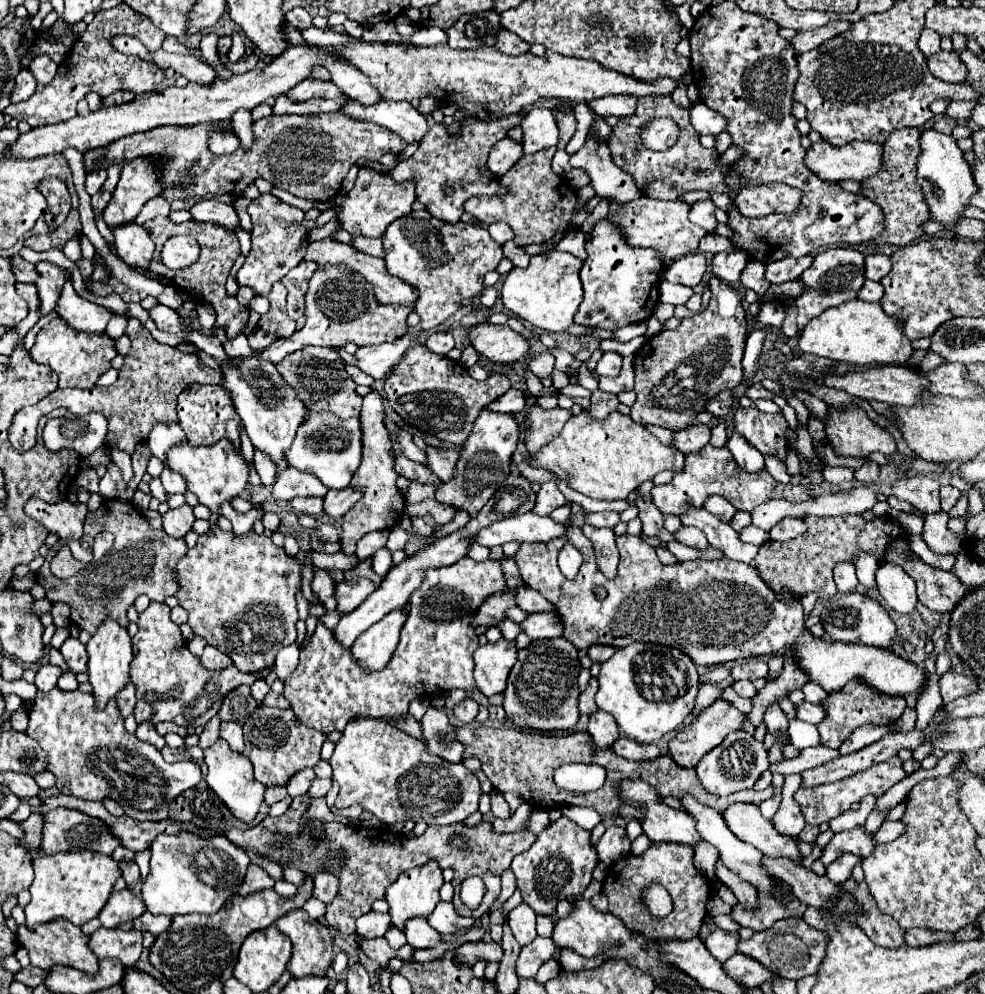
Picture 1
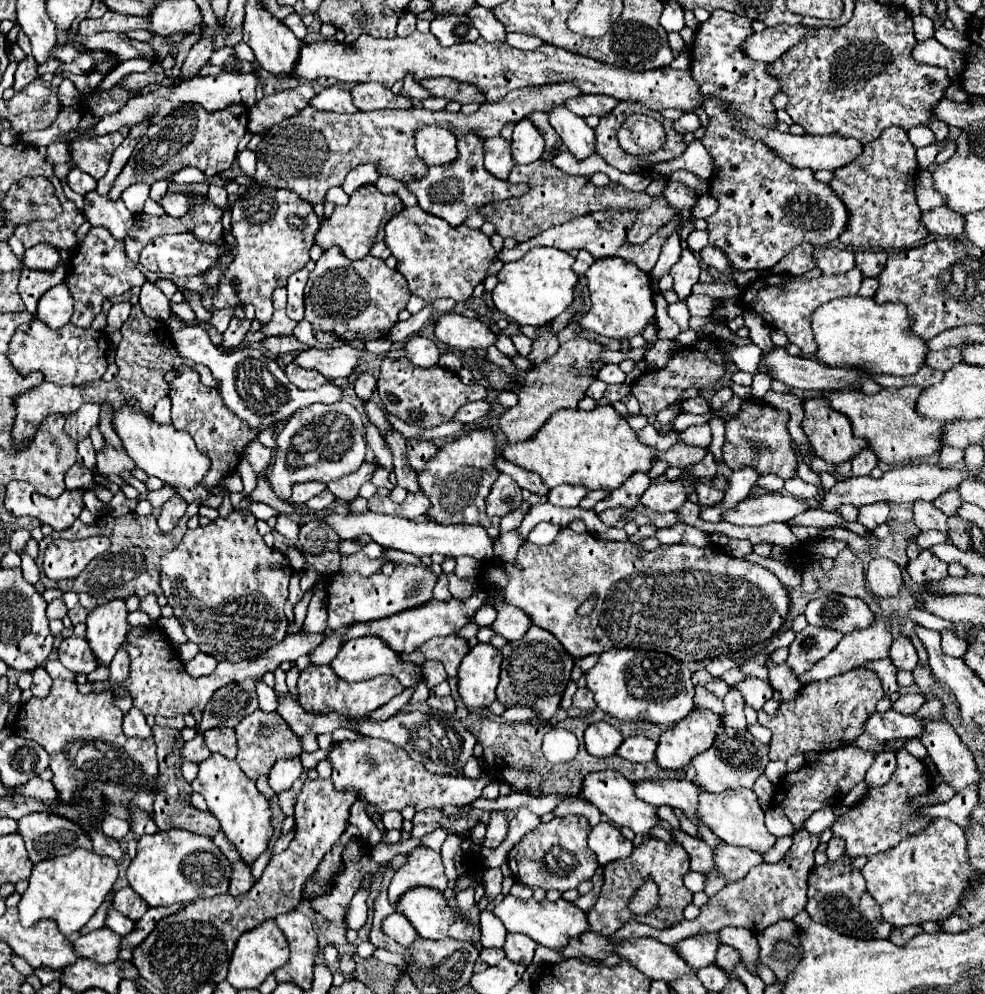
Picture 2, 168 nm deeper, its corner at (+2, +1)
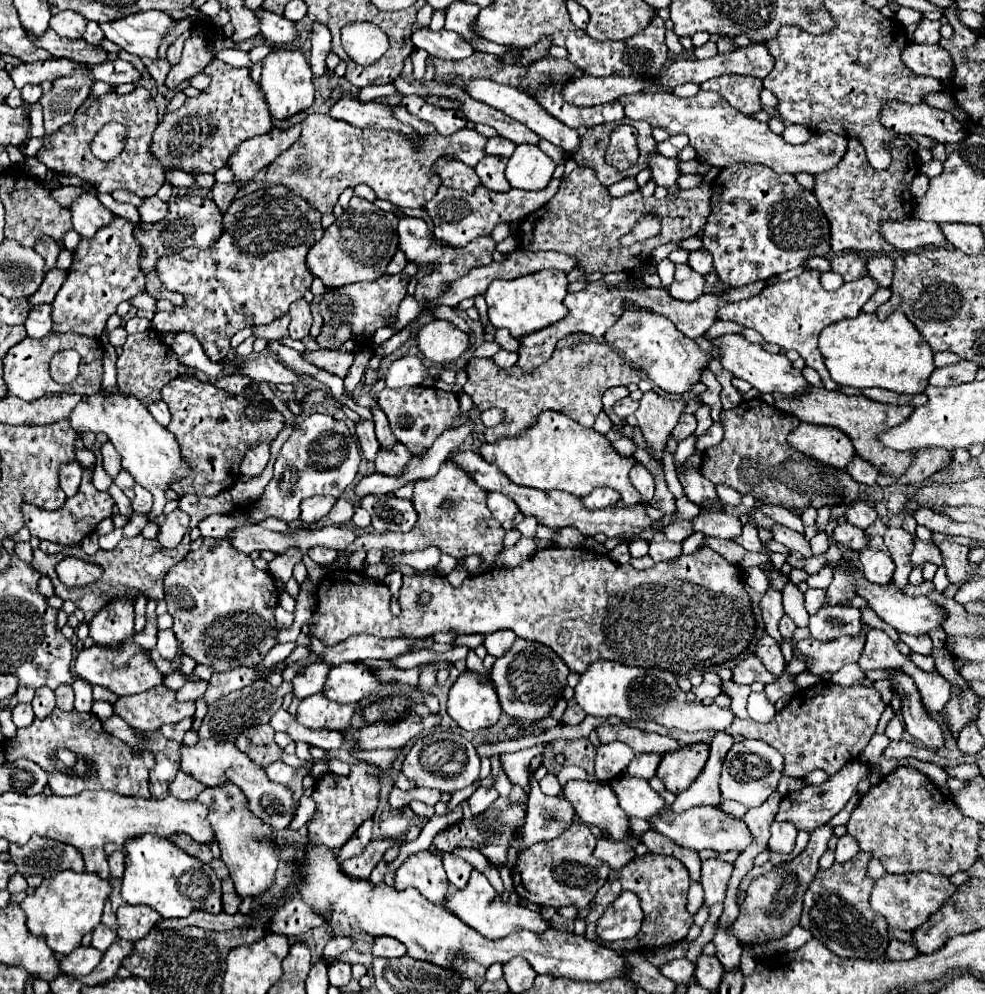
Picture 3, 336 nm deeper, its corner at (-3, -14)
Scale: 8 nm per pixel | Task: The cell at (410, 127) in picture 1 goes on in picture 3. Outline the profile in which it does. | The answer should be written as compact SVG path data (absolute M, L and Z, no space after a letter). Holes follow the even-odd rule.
M441 157L435 161L433 171L439 175L445 187L455 187L455 189L465 189L473 191L479 185L479 177L475 169L467 167L463 161L451 159L451 157Z

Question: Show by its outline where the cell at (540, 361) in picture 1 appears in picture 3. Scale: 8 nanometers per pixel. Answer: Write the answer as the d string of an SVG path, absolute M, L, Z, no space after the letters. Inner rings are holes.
M497 329L497 331L495 331L495 341L497 341L505 351L513 351L513 353L519 351L519 339L515 339L509 331Z

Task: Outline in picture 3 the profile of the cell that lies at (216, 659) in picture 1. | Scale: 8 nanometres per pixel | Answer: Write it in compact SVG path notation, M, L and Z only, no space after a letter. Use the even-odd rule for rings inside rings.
M187 681L179 691L177 691L177 699L179 701L195 701L199 697L203 697L203 693L207 691L209 687L209 681Z

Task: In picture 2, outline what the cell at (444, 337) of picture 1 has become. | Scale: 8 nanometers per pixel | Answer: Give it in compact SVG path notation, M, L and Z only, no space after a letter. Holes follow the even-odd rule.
M422 336L410 338L410 340L404 344L404 350L406 350L406 358L408 358L414 366L418 366L418 368L436 366L438 356L440 356L440 350L438 350L436 342L434 342L434 340L428 340L428 338L422 338Z

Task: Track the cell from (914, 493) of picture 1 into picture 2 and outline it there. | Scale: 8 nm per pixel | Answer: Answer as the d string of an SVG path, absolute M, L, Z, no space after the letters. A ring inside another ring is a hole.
M914 502L914 524L920 530L940 530L942 534L946 534L946 542L950 542L948 516L944 512L938 512L932 502Z

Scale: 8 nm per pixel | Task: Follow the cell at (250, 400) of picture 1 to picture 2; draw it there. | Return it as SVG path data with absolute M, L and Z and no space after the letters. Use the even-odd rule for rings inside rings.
M188 326L178 332L172 332L174 348L180 356L192 360L194 364L204 364L210 368L212 376L220 380L220 392L226 400L228 408L242 420L246 420L252 428L264 430L268 426L280 426L288 416L292 416L298 408L310 406L314 402L336 402L342 398L342 388L334 384L324 384L316 390L300 390L296 388L284 374L284 370L270 360L262 350L250 346L242 346L236 350L220 352L218 346L214 346L200 326Z

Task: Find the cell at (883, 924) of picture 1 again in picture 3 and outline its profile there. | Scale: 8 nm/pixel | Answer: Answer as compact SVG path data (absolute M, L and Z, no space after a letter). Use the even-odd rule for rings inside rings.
M857 853L847 863L833 863L831 869L819 869L805 893L801 927L809 929L815 939L825 943L839 957L879 959L889 945L887 923L869 905L869 893L875 883L867 877L869 859L871 855Z

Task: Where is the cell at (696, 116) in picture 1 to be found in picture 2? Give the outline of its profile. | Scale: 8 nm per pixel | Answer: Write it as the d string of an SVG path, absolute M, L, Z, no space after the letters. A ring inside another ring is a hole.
M688 112L688 114L682 114L676 122L674 122L674 130L678 134L686 134L686 132L694 132L696 128L700 126L700 120L694 112Z

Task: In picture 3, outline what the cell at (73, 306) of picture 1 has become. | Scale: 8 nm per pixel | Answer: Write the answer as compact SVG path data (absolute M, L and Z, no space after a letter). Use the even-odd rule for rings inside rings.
M39 305L29 311L29 319L25 321L27 335L33 339L43 339L53 333L53 319L51 319L51 305Z

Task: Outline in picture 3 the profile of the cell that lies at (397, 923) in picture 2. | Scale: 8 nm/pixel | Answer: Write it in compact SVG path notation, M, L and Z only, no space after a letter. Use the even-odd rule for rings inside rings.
M375 937L375 945L373 945L373 955L375 957L403 957L407 953L407 947L403 947L403 943L399 943L393 937Z

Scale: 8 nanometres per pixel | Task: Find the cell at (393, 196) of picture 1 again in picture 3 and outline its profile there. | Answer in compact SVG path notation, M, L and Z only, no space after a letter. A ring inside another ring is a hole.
M353 197L345 215L331 227L327 227L323 239L311 247L307 255L311 273L323 279L327 289L345 287L347 283L357 281L379 279L397 251L397 223L397 215L381 211L365 199Z

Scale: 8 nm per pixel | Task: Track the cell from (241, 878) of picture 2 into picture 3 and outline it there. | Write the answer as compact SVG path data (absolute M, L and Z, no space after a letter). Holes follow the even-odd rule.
M231 877L223 879L223 911L229 915L235 915L239 911L241 899L235 895L235 885L231 883Z

